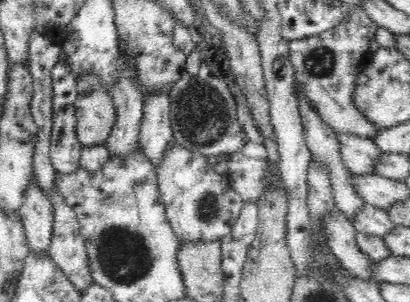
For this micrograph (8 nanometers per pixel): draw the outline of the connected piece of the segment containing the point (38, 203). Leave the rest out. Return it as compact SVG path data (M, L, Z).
M33 176L29 188L25 190L25 200L18 212L24 224L30 254L48 254L52 244L53 205L40 191L36 176Z

